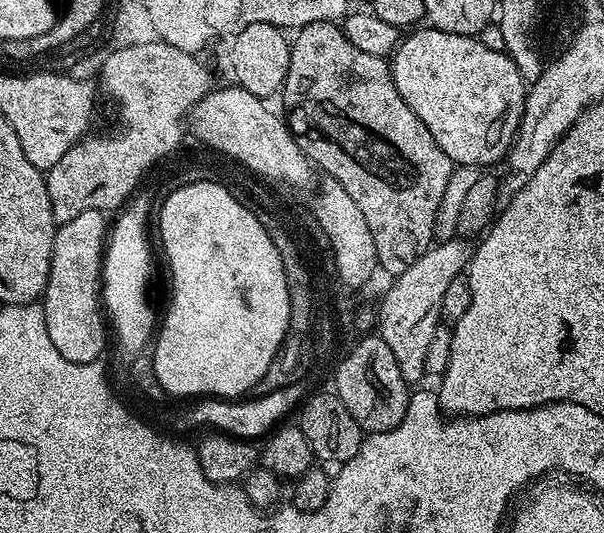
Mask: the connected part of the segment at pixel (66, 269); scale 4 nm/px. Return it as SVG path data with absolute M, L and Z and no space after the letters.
M91 209L84 213L79 213L77 217L72 217L72 221L61 224L54 232L54 248L52 249L52 265L48 273L48 281L46 282L46 294L42 296L40 302L42 312L44 313L44 321L48 325L48 337L52 337L52 345L56 345L56 349L60 349L63 357L68 357L68 361L73 363L97 363L103 357L102 350L106 347L106 331L108 335L108 319L104 314L104 300L102 298L102 265L104 262L104 244L108 239L108 219L106 219L101 210Z

